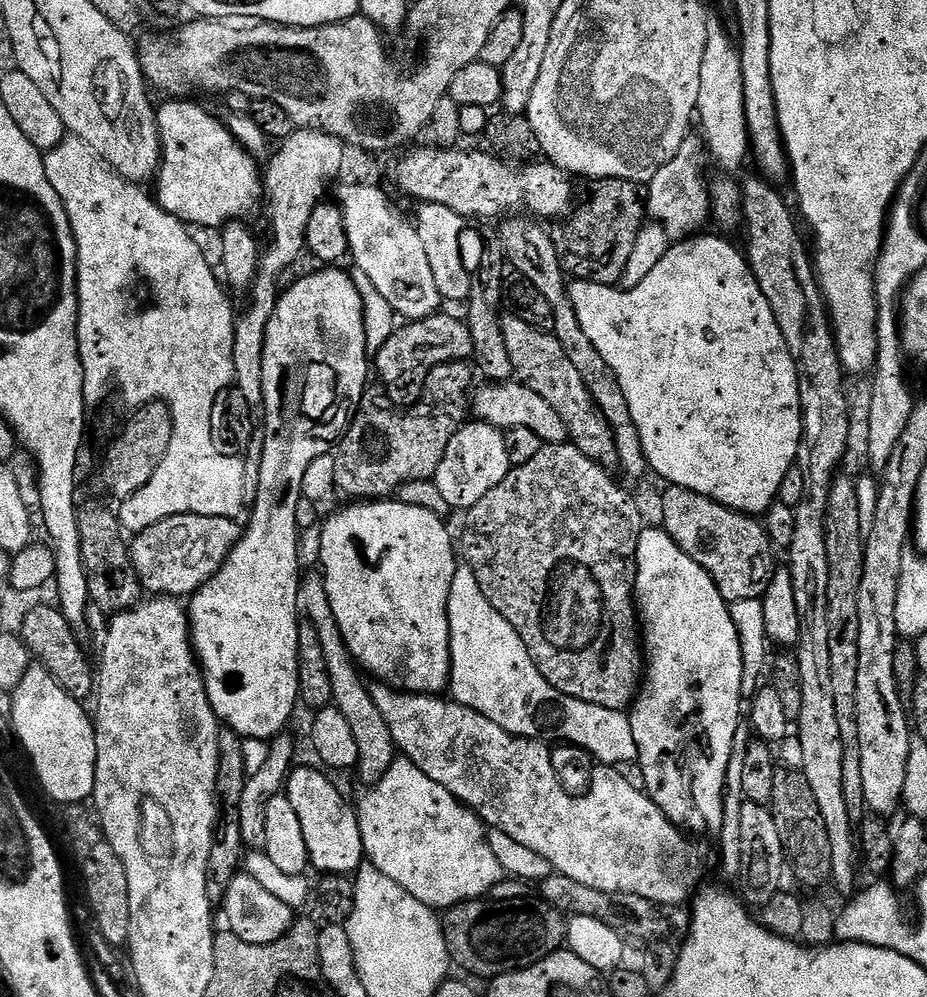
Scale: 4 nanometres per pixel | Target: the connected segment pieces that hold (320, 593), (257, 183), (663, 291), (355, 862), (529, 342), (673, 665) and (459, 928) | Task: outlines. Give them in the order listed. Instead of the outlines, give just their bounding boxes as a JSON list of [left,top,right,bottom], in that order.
[[298,575,398,786],[154,98,266,230],[568,234,804,514],[286,767,366,876],[500,314,620,470],[630,526,746,837],[442,898,568,978]]

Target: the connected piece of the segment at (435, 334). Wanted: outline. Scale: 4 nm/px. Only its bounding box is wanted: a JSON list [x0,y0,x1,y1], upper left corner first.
[374,312,473,382]

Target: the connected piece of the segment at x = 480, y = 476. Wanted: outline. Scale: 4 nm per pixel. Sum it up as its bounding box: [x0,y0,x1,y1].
[434,422,514,510]

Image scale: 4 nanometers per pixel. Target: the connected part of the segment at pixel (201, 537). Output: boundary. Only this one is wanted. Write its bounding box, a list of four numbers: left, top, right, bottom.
[131,514,242,598]

